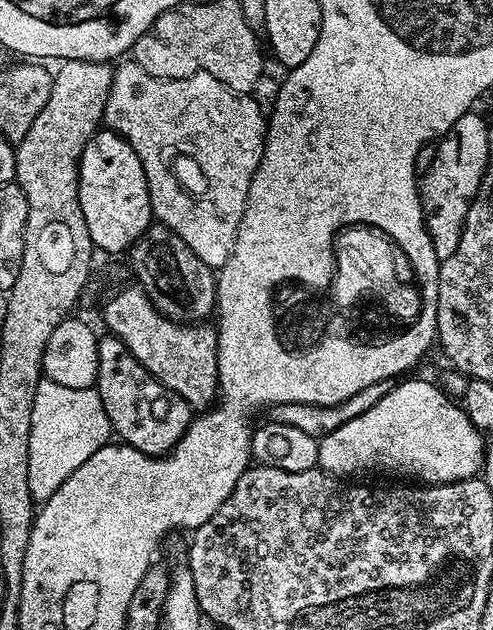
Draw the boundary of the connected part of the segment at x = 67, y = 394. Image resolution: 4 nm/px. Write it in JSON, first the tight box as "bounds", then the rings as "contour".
{"bounds":[28,379,113,502],"contour":[[[41,379],[34,394],[34,414],[30,414],[28,481],[33,501],[43,502],[52,497],[54,490],[113,436],[112,423],[95,387],[70,390],[70,386],[58,386],[58,382]]]}

